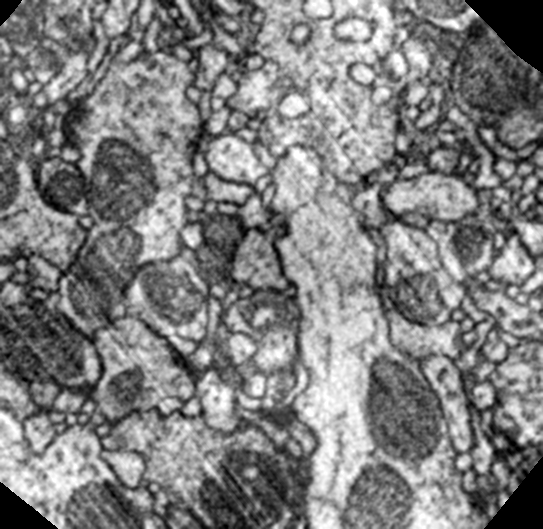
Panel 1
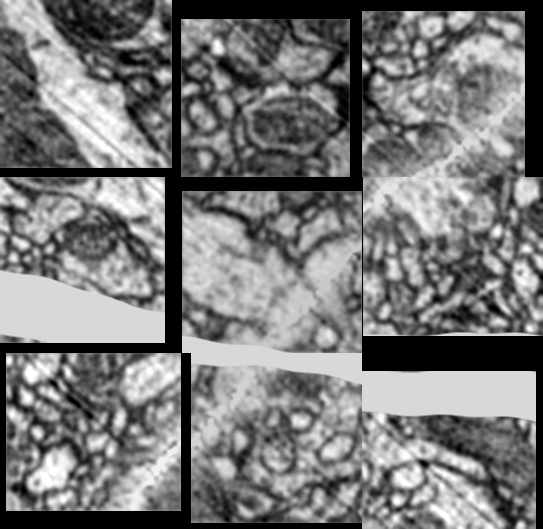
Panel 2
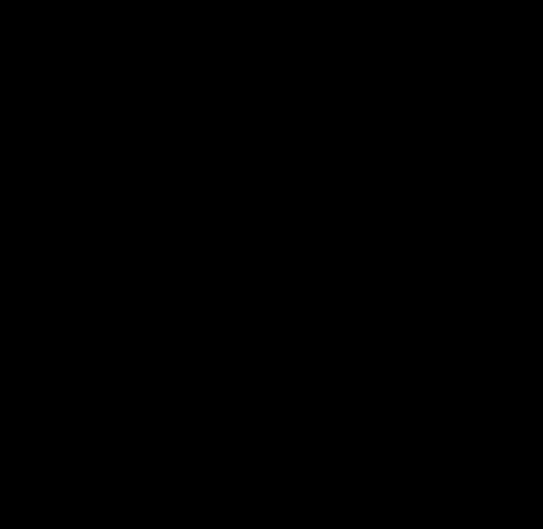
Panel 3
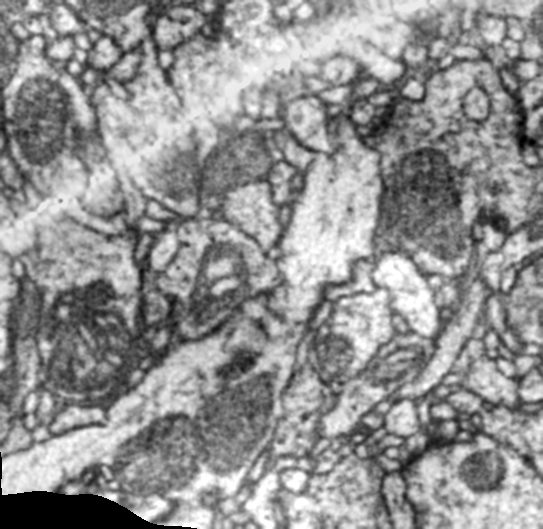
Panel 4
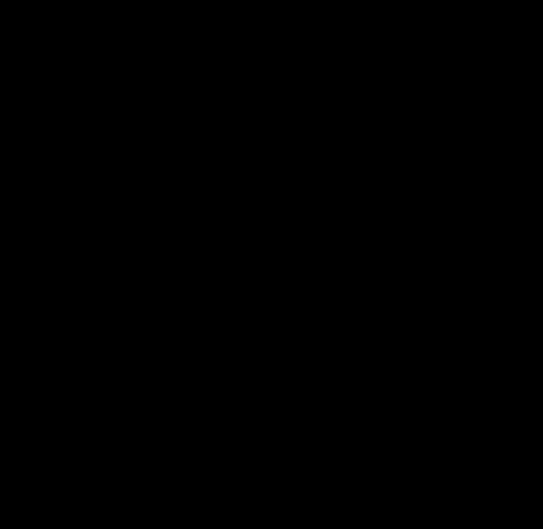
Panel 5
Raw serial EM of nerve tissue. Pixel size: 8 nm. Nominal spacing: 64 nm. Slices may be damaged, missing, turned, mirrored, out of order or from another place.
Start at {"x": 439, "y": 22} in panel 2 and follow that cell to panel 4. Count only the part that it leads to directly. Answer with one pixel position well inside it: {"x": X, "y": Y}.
{"x": 62, "y": 48}

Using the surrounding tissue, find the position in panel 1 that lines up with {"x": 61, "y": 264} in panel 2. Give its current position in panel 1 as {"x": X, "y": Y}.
{"x": 454, "y": 294}

